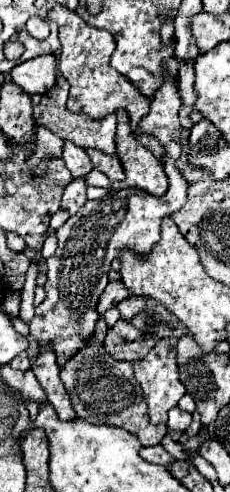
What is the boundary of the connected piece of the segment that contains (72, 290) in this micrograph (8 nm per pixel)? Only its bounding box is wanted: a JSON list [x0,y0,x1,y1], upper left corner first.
[30,77,188,367]

